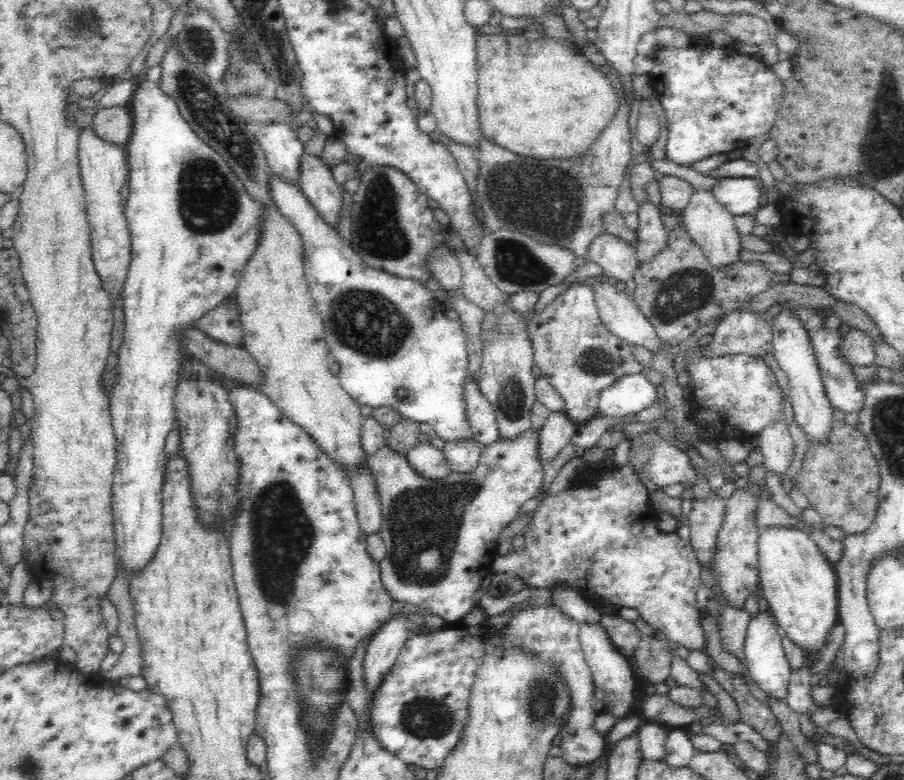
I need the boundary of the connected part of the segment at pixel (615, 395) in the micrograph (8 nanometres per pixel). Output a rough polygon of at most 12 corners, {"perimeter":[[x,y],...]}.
{"perimeter":[[646,374],[621,376],[599,394],[599,416],[649,408],[656,386]]}

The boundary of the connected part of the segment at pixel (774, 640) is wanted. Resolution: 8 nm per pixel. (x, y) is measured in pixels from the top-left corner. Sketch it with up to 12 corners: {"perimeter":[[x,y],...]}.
{"perimeter":[[770,608],[750,615],[745,672],[785,699],[792,669]]}

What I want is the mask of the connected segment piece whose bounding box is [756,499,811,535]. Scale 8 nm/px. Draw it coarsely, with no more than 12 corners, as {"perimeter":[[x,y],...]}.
{"perimeter":[[772,499],[758,501],[760,531],[782,526],[806,535],[804,517],[788,513]]}

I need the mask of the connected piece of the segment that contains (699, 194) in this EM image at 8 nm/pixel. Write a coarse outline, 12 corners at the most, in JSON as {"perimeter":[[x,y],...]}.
{"perimeter":[[693,188],[686,232],[712,267],[740,259],[734,215],[710,189]]}

